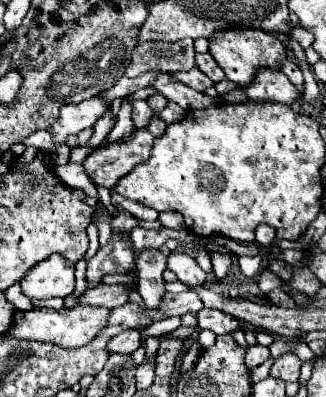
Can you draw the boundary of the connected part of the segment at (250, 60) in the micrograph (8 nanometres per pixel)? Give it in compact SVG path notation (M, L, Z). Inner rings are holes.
M230 29L230 33L218 33L218 37L210 37L210 55L224 69L226 79L238 83L240 87L248 87L262 69L280 71L282 61L288 59L286 47L274 35L258 33L258 29Z

